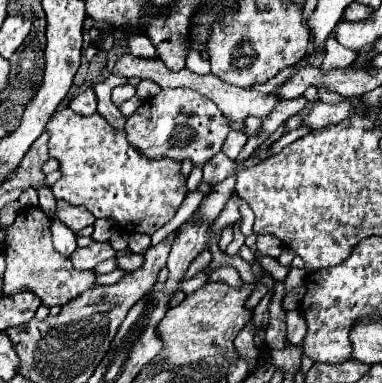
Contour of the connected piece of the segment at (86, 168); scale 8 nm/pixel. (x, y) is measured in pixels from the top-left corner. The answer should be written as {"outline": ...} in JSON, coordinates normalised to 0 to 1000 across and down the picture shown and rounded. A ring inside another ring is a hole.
{"outline":[[[175,279],[134,305],[134,316],[123,321],[123,342],[128,342],[128,405],[160,426],[154,441],[165,452],[165,462],[134,488],[149,520],[170,520],[186,535],[217,535],[249,567],[296,572],[317,598],[338,608],[390,608],[390,614],[427,593],[427,582],[437,582],[474,540],[490,509],[484,467],[474,467],[469,457],[474,426],[442,410],[385,415],[380,405],[364,405],[364,394],[353,394],[332,373],[327,342],[301,342],[259,295],[217,305]]]}

